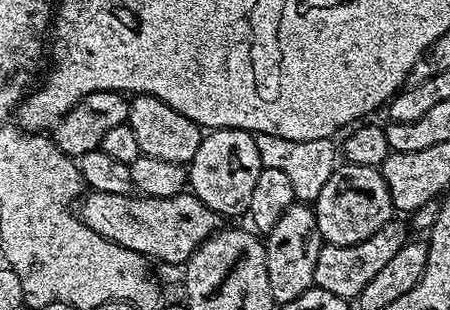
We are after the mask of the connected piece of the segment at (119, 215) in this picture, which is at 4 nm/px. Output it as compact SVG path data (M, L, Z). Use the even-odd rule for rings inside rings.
M90 191L80 201L79 215L88 228L95 230L95 234L127 250L135 250L150 261L162 260L165 264L177 266L184 265L193 251L210 239L223 224L222 217L211 210L211 206L207 206L198 196L188 191L171 198Z

